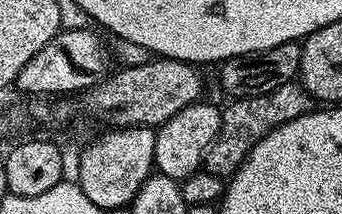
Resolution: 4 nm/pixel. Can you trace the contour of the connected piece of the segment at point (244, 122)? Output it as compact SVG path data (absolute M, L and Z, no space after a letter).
M289 82L273 92L234 98L231 103L228 108L222 110L220 133L205 153L203 162L204 172L222 179L232 176L234 170L249 156L255 143L261 141L271 130L310 112L313 98L298 82Z

